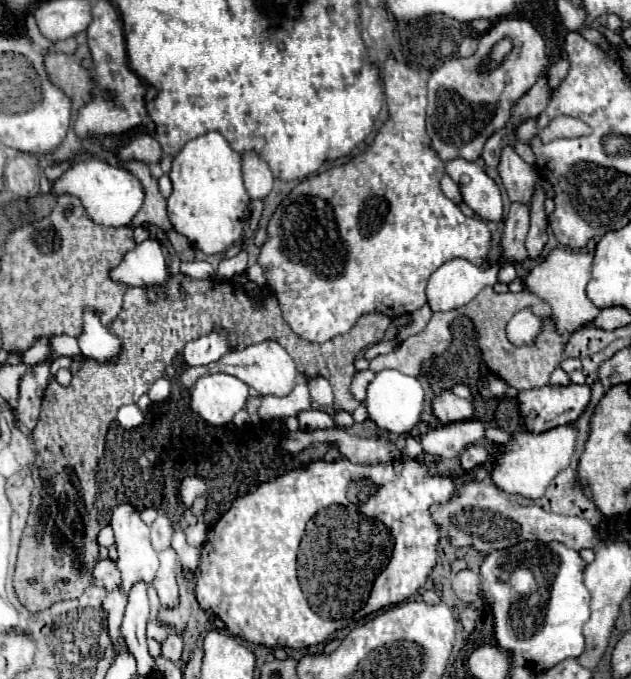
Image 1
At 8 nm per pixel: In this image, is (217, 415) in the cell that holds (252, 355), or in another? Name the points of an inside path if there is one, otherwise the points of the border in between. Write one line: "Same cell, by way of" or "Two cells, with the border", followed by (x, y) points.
Two cells, with the border (190, 390), (199, 378), (217, 372), (236, 376), (239, 380), (243, 380), (245, 384), (248, 384), (250, 389)

